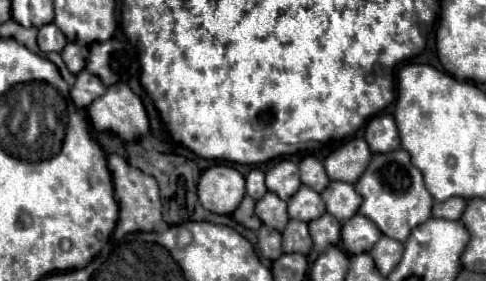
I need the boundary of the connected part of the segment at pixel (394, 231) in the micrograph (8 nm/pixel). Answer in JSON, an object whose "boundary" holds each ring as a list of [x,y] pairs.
{"boundary":[[[397,149],[391,155],[375,155],[365,169],[365,175],[355,183],[355,191],[363,197],[359,213],[369,217],[383,235],[405,243],[409,231],[417,227],[417,223],[425,223],[431,217],[433,197],[425,189],[421,179],[421,171],[411,165],[409,153],[405,149]]]}

